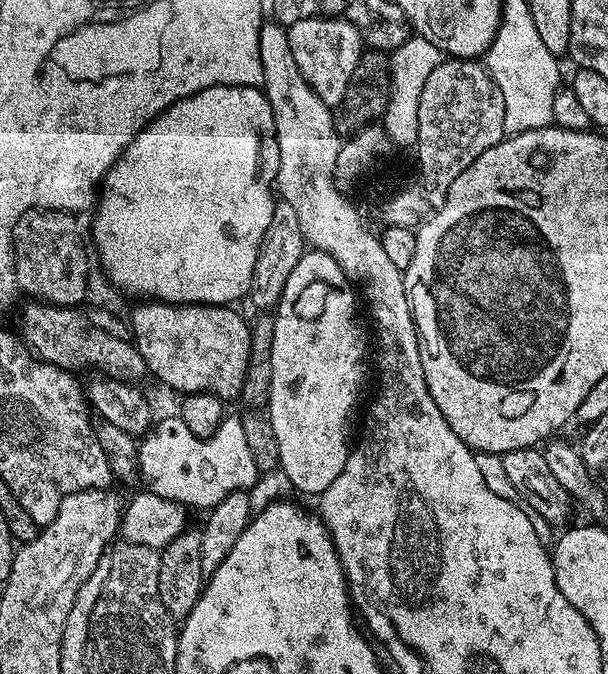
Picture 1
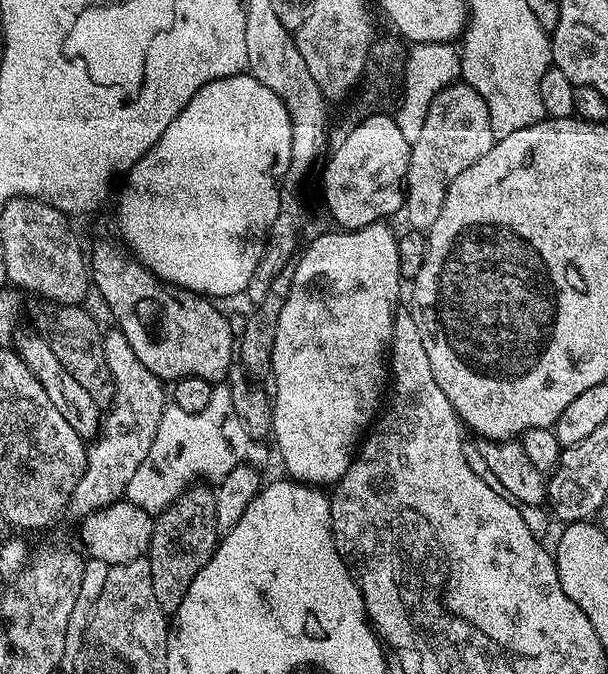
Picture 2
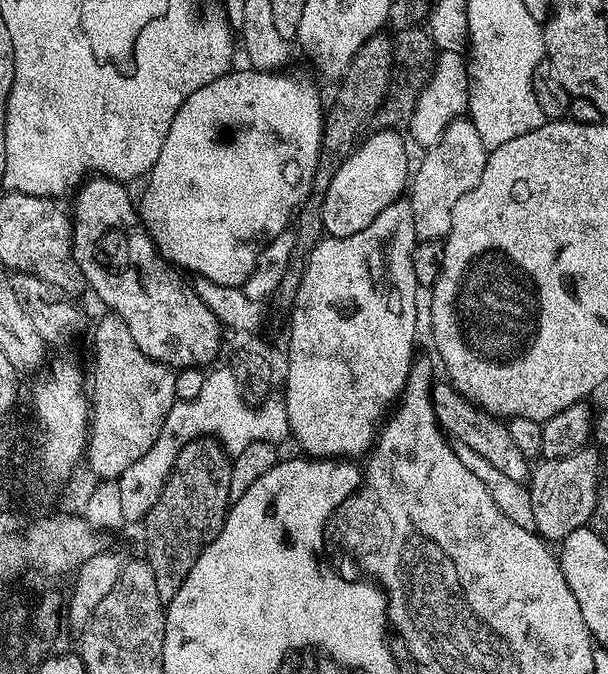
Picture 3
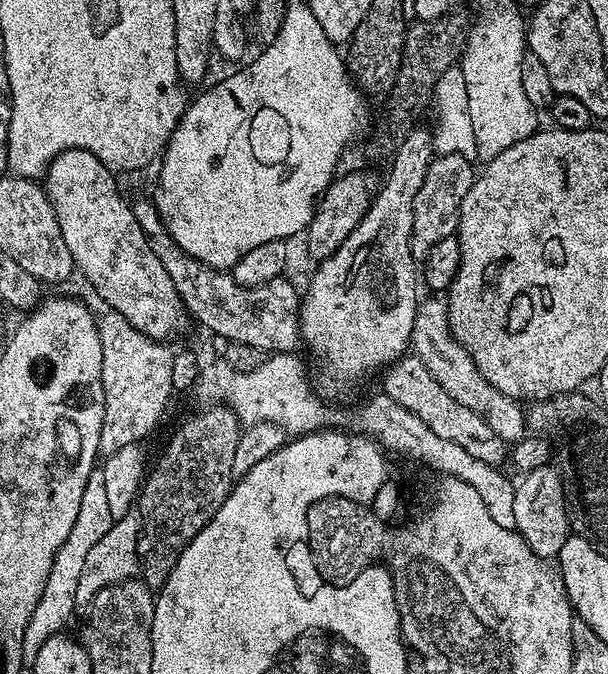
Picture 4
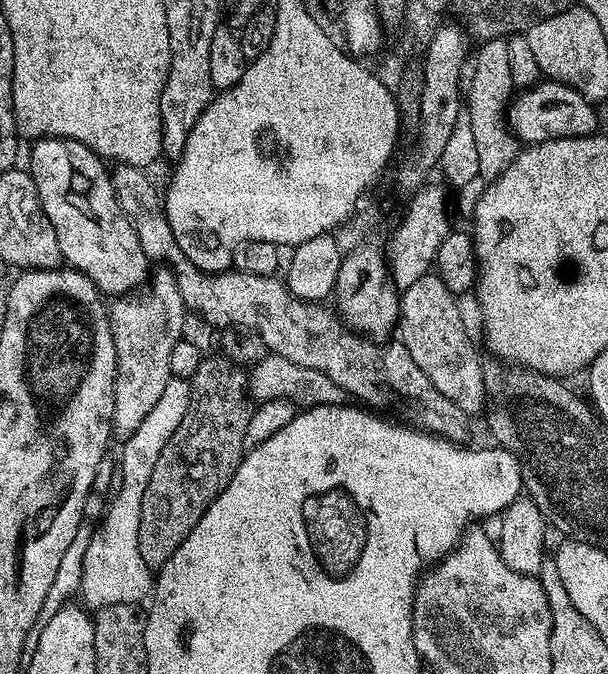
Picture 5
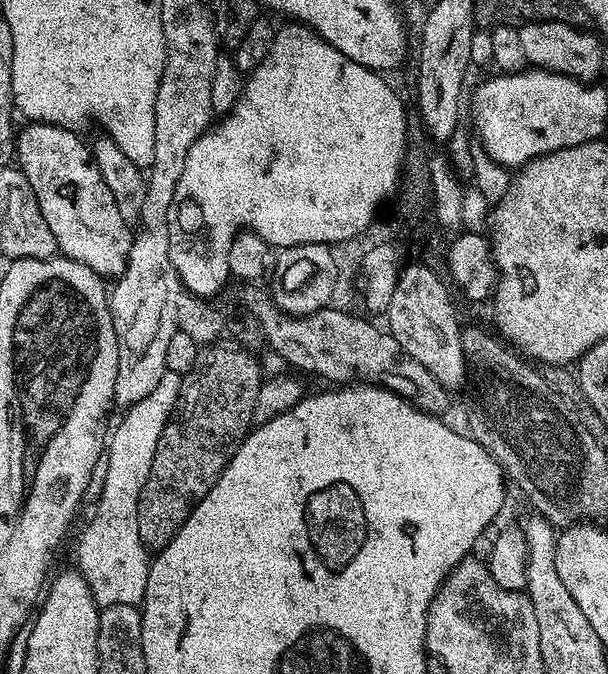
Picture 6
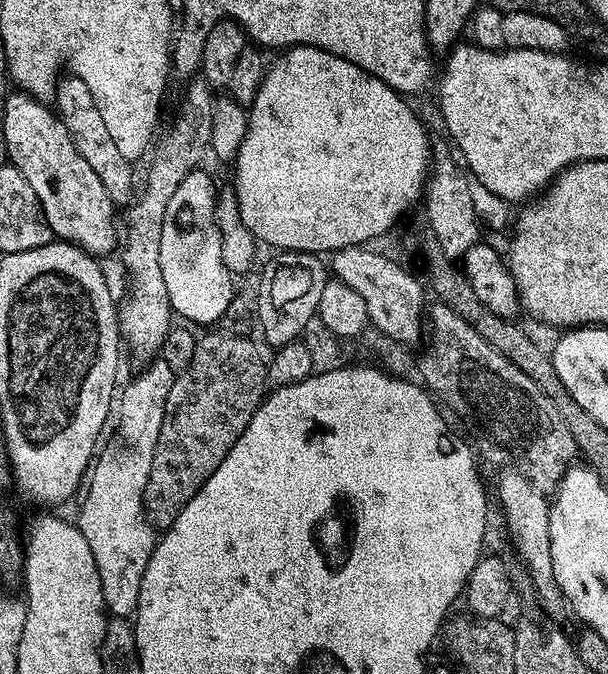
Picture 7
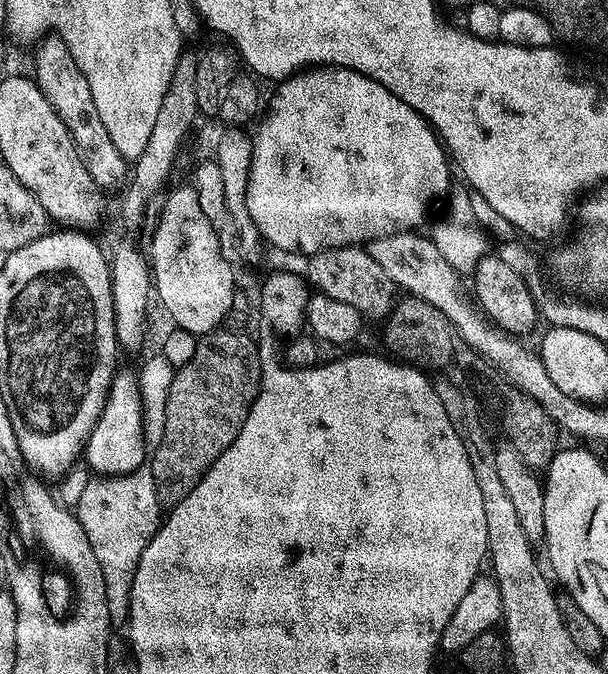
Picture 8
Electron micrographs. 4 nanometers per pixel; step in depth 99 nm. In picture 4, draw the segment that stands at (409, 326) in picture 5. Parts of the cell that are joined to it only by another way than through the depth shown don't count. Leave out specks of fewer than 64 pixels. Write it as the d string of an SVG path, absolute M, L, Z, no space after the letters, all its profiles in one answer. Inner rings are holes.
M436 296L427 298L428 300L423 299L417 303L410 345L413 353L426 366L426 370L434 374L434 378L450 394L450 398L457 399L458 402L462 402L462 406L477 412L486 422L486 426L490 426L490 430L494 430L494 434L498 434L498 438L504 440L505 445L519 445L530 428L521 401L512 400L506 394L502 394L502 390L490 386L486 378L482 378L474 358L470 358L469 352L452 336L447 303Z

